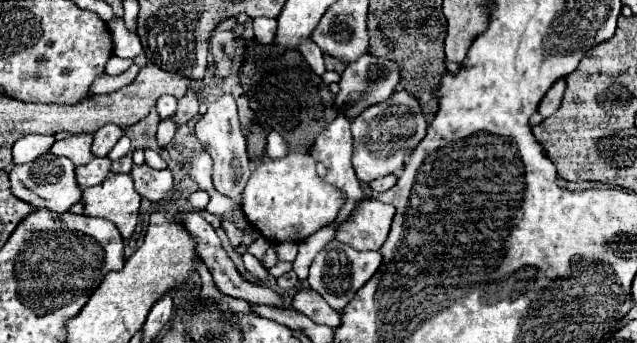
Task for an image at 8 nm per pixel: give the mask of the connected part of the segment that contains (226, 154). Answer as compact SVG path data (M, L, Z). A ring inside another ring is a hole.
M222 96L222 98L210 102L208 112L204 116L200 116L194 130L196 130L200 144L204 146L204 150L210 154L210 158L214 162L214 166L212 166L214 188L222 196L226 196L234 202L234 210L242 210L242 190L252 174L252 168L250 168L248 154L246 154L246 138L240 132L240 120L238 120L234 98Z

